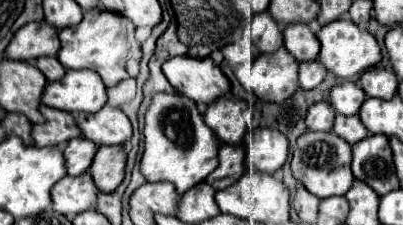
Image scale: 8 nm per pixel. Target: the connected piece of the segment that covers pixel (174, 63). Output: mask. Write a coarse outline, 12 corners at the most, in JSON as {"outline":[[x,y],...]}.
{"outline":[[175,56],[161,70],[203,108],[229,92],[211,58]]}

